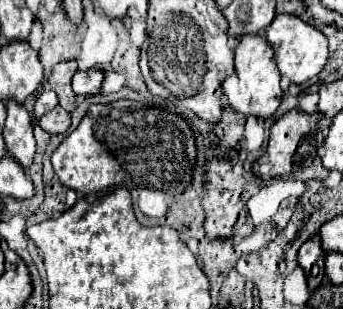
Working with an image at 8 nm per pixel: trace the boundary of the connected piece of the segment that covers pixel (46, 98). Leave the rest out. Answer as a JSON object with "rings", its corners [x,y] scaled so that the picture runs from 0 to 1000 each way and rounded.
{"rings":[[[122,294],[111,307],[111,320],[105,320],[105,333],[99,333],[99,359],[93,359],[99,385],[111,392],[128,366],[140,366],[146,353],[157,353],[163,340],[169,340],[169,314],[157,307],[157,294]]]}

